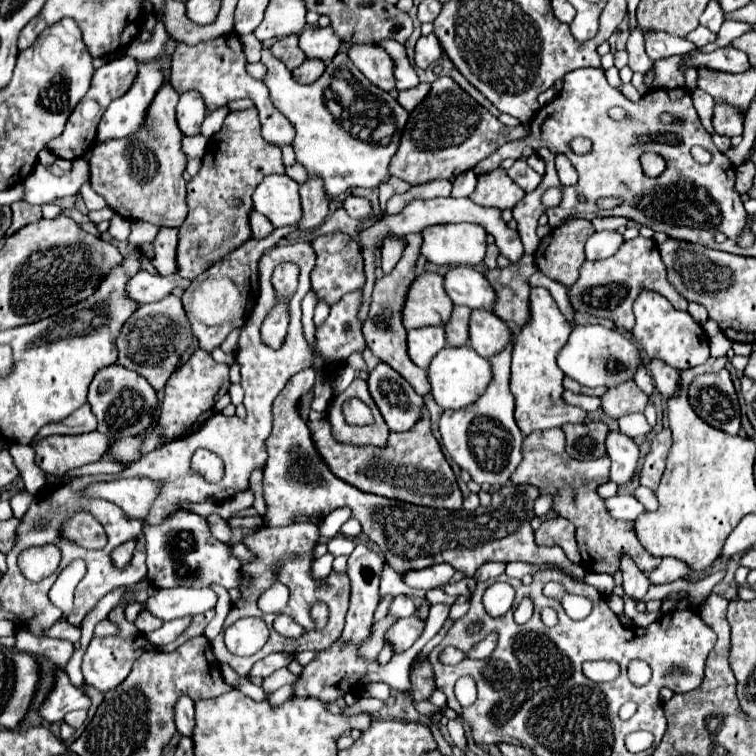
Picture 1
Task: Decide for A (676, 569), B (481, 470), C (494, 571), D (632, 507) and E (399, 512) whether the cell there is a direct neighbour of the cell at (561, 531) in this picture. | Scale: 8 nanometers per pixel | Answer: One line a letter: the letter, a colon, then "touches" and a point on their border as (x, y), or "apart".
A: apart
B: apart
C: apart
D: apart
E: touches (554, 546)

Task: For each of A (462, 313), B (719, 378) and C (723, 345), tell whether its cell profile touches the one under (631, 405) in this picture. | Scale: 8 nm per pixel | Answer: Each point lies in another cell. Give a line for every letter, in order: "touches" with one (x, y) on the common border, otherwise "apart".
A: apart
B: apart
C: apart

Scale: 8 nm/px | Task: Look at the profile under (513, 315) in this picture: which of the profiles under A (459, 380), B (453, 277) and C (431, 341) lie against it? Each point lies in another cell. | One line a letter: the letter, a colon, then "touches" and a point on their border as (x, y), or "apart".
A: apart
B: touches (493, 290)
C: apart

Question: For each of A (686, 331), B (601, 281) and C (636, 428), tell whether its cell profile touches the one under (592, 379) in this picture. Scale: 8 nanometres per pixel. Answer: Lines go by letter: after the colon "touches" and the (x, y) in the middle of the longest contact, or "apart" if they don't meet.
A: touches (637, 344)
B: touches (621, 329)
C: apart

